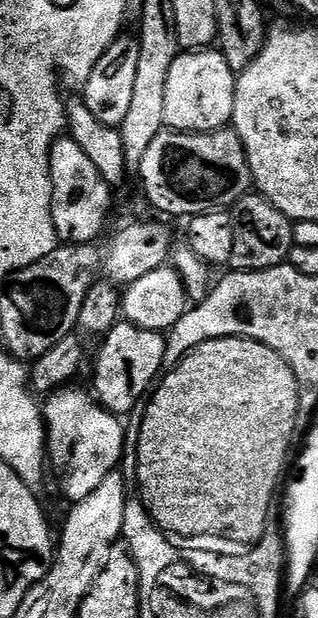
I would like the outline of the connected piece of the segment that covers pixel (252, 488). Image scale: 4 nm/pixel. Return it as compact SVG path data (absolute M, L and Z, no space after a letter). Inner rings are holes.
M219 337L199 344L176 365L174 371L165 374L153 390L146 411L137 430L139 447L136 449L136 489L152 521L165 533L188 537L197 533L222 533L234 539L252 541L260 535L266 505L274 505L274 493L284 471L292 439L297 434L297 415L300 410L300 384L297 376L284 359L272 348L244 337Z

